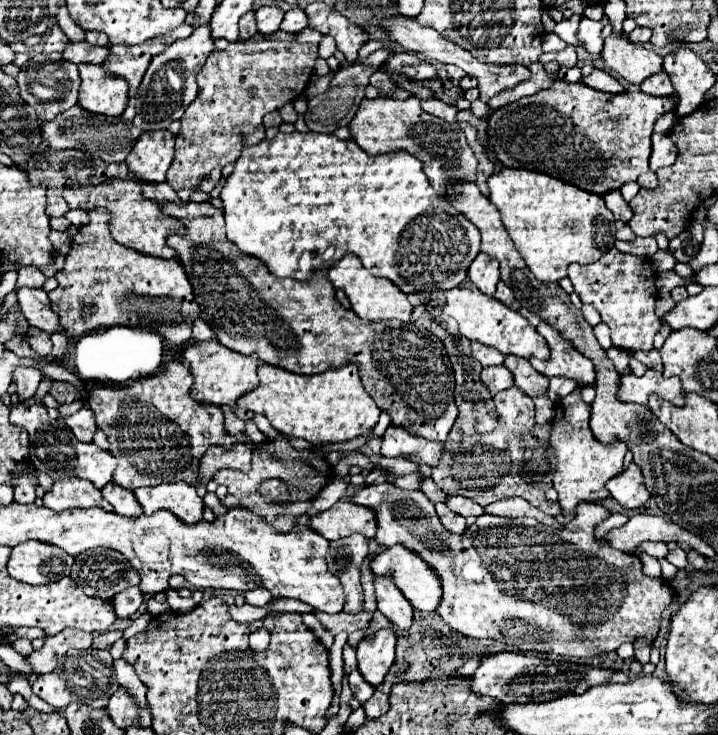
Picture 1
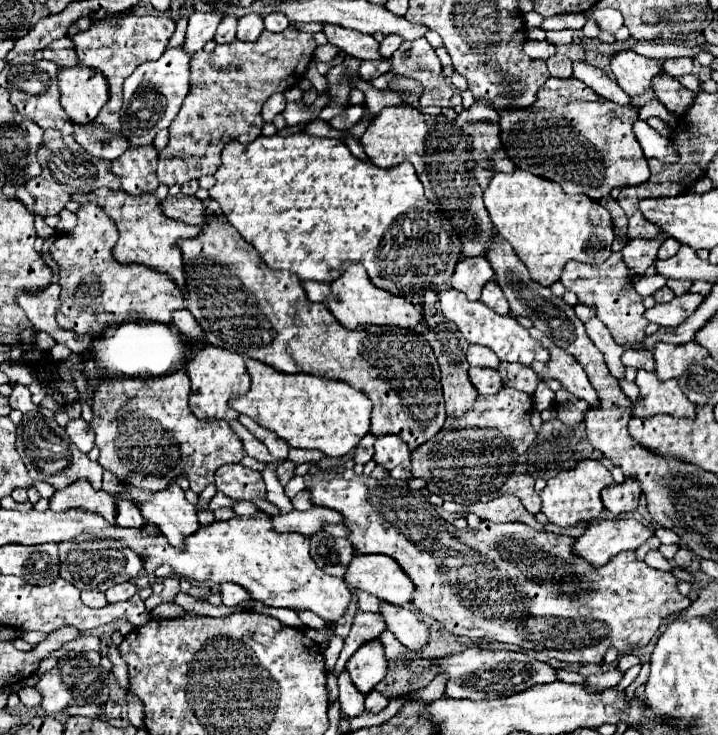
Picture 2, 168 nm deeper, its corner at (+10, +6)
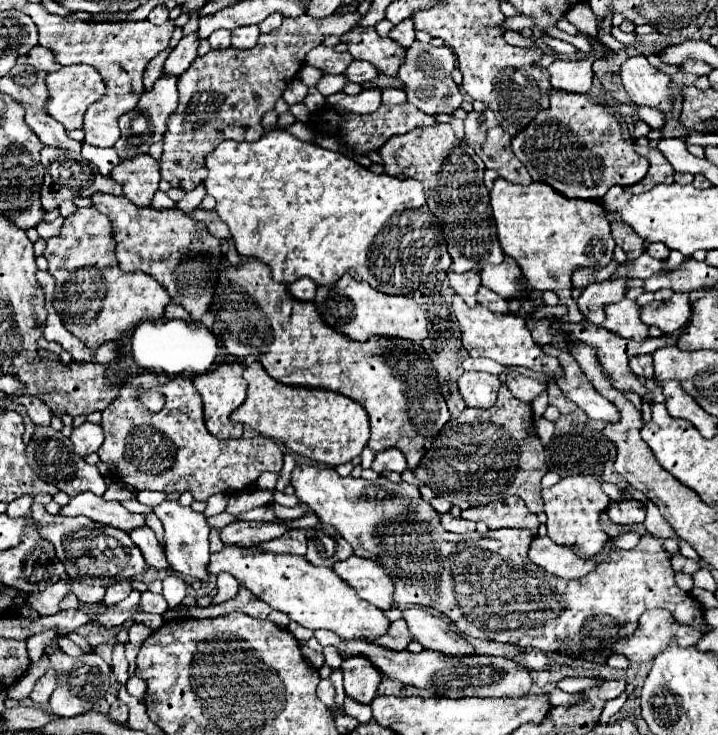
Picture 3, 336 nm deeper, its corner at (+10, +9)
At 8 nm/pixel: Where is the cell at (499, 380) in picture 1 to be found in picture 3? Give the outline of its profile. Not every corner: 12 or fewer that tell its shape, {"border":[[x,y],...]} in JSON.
{"border":[[464,372],[458,390],[466,406],[490,408],[500,378],[488,372]]}

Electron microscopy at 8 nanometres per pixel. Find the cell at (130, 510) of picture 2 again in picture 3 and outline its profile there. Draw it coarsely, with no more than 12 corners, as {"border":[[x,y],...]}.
{"border":[[136,528],[130,538],[148,566],[168,570],[170,564],[152,528]]}

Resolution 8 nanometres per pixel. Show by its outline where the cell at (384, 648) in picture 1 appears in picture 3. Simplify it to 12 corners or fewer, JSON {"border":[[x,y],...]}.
{"border":[[366,656],[342,662],[346,694],[370,704],[382,674]]}

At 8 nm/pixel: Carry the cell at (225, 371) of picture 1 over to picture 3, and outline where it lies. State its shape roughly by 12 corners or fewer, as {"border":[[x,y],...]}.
{"border":[[222,362],[192,378],[216,438],[240,438],[230,412],[246,400],[244,366]]}

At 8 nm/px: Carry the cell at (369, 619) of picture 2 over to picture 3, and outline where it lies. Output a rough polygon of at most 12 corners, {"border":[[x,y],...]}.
{"border":[[404,620],[390,624],[374,642],[392,650],[404,650],[412,638]]}

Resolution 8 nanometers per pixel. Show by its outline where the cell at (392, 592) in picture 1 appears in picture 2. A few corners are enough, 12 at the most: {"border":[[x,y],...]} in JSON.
{"border":[[382,605],[388,631],[408,649],[422,649],[430,631],[416,613]]}

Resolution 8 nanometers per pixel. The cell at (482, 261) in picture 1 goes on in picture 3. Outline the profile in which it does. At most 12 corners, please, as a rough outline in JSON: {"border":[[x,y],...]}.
{"border":[[448,272],[450,286],[468,306],[476,304],[480,272]]}

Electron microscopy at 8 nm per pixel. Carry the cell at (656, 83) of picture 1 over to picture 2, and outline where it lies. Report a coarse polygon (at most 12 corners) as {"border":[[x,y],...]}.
{"border":[[660,73],[652,89],[670,113],[686,115],[696,99],[674,77]]}

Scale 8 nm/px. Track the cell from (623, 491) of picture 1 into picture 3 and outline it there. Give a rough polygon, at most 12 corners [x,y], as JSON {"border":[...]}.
{"border":[[642,500],[610,502],[606,514],[616,524],[644,522]]}

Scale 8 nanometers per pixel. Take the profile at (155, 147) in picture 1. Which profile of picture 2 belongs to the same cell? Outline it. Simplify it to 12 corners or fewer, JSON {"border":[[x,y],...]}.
{"border":[[126,149],[112,161],[130,195],[152,193],[158,151]]}

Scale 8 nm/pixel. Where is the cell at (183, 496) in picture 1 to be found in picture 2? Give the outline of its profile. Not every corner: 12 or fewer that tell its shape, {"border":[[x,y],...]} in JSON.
{"border":[[178,485],[156,493],[124,491],[138,501],[172,547],[198,531],[198,509]]}

